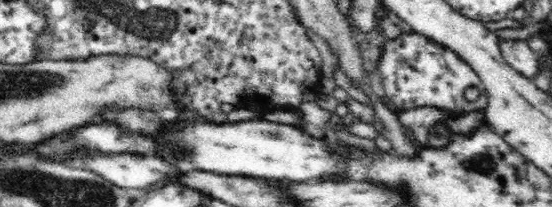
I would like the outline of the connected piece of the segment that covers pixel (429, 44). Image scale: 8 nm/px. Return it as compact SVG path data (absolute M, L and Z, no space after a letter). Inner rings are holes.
M402 33L396 39L387 40L383 44L383 52L379 58L379 72L386 92L386 98L395 104L398 110L409 110L409 108L419 108L419 106L438 106L448 112L453 112L452 116L469 114L475 110L484 111L487 108L487 91L478 77L478 74L451 49L439 45L432 39L423 36L416 36L415 33ZM468 86L477 87L480 95L476 101L465 99L465 88Z

